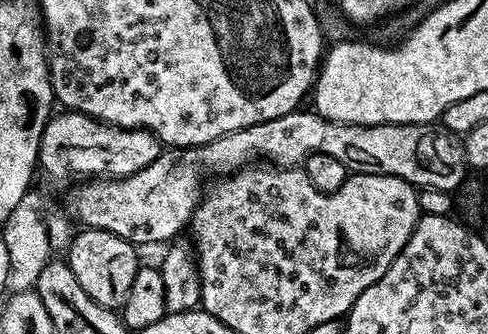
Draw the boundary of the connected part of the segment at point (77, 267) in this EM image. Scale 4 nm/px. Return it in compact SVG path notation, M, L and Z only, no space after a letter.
M84 227L79 231L72 235L71 247L66 249L66 264L73 270L77 282L81 282L81 290L85 290L93 302L112 310L122 309L129 286L133 284L133 278L141 267L141 260L135 253L138 252L136 245L100 228Z

